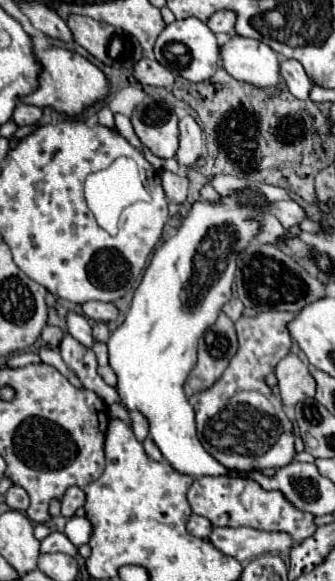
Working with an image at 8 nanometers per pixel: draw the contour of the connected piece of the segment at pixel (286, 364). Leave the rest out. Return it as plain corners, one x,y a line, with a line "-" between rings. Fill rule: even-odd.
289,353
285,359
279,361
275,373
279,379
283,405
297,405
301,399
313,397
317,391
311,365
293,353

